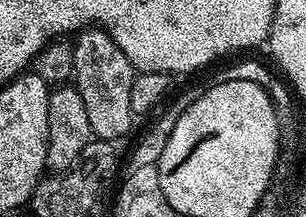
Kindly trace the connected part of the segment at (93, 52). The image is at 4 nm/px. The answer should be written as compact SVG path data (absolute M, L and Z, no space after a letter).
M88 27L82 30L74 38L73 44L73 84L85 103L92 134L100 141L118 142L118 137L125 136L131 129L133 114L129 91L133 87L137 70L123 54L121 47L117 47L117 43L113 43L113 39L101 28Z

